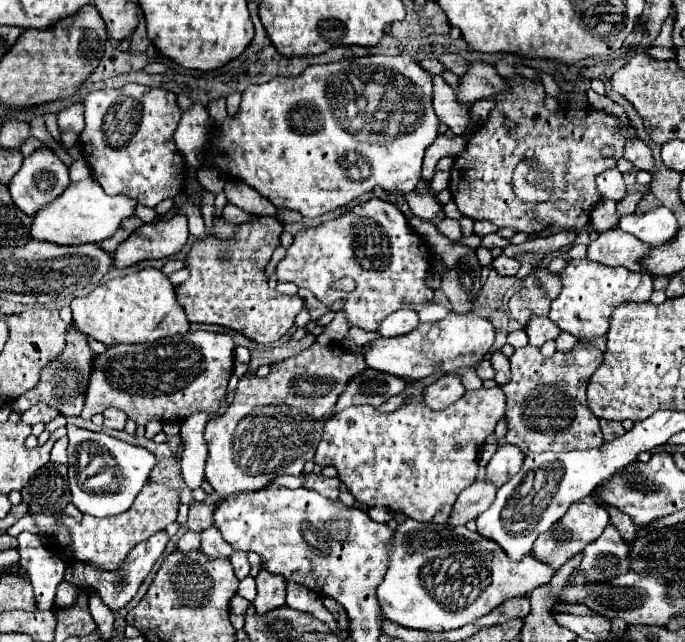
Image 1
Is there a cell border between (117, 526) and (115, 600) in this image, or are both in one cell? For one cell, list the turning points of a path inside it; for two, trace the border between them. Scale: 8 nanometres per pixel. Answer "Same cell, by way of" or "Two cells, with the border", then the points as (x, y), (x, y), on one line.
Two cells, with the border (89, 564), (92, 564), (94, 568), (104, 569), (106, 572), (116, 572), (122, 568), (123, 561), (126, 560), (128, 554), (138, 544), (145, 541)

